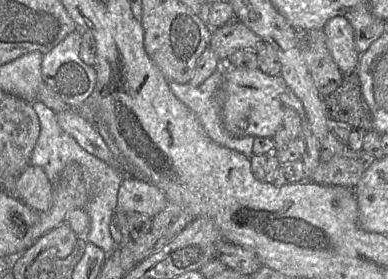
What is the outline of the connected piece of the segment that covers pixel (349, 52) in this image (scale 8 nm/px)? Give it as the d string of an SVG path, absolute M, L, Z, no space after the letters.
M342 16L331 18L323 27L326 46L343 75L357 70L360 54L355 49L354 32Z

